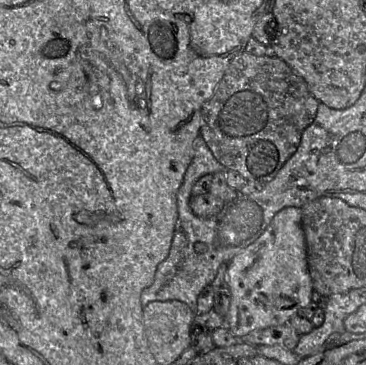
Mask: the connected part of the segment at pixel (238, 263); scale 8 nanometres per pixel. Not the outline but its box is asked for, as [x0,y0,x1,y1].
[222,207,314,339]

